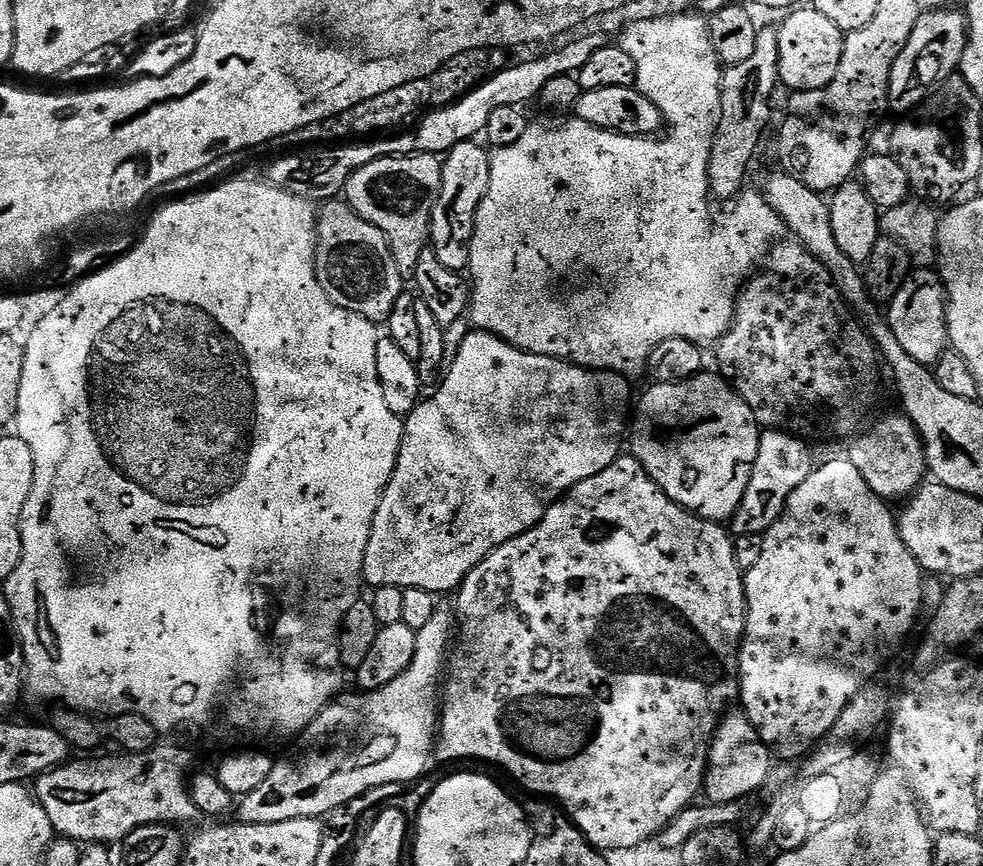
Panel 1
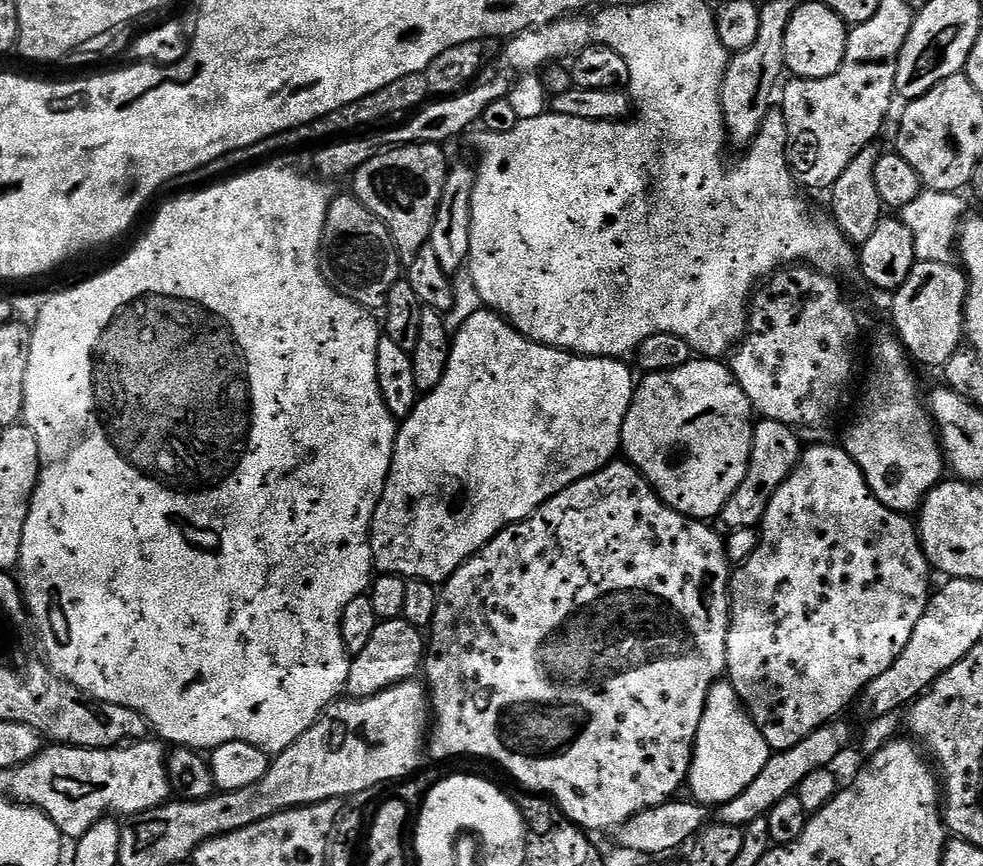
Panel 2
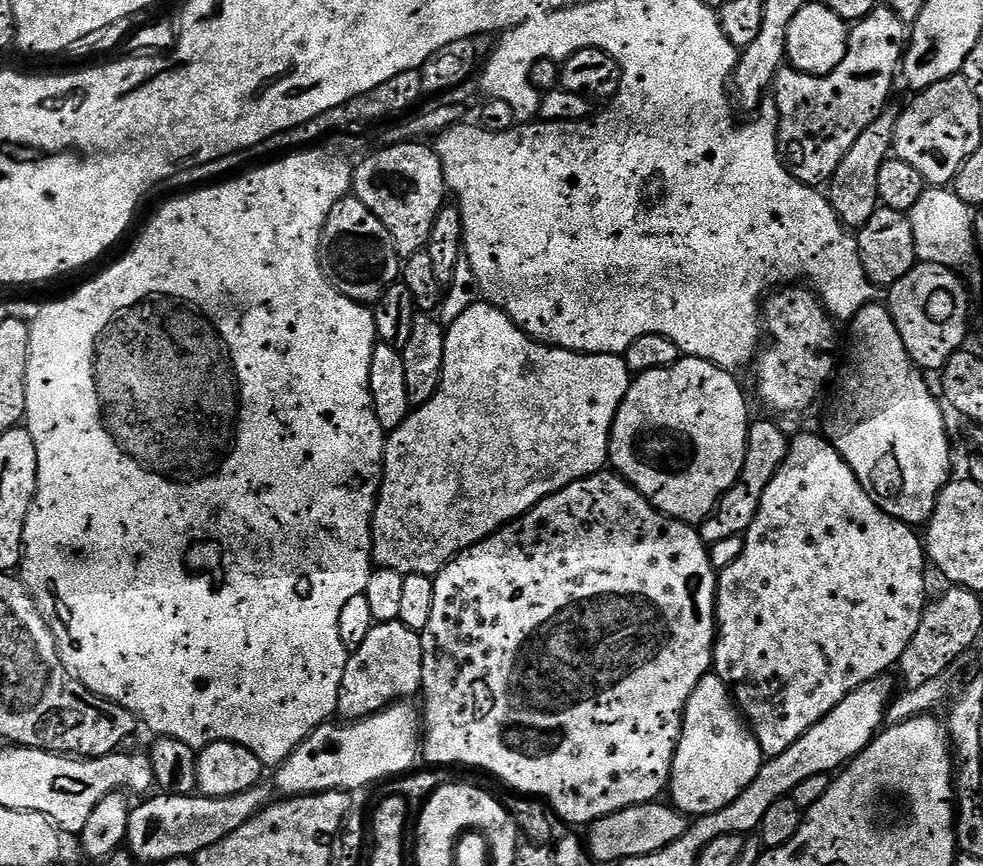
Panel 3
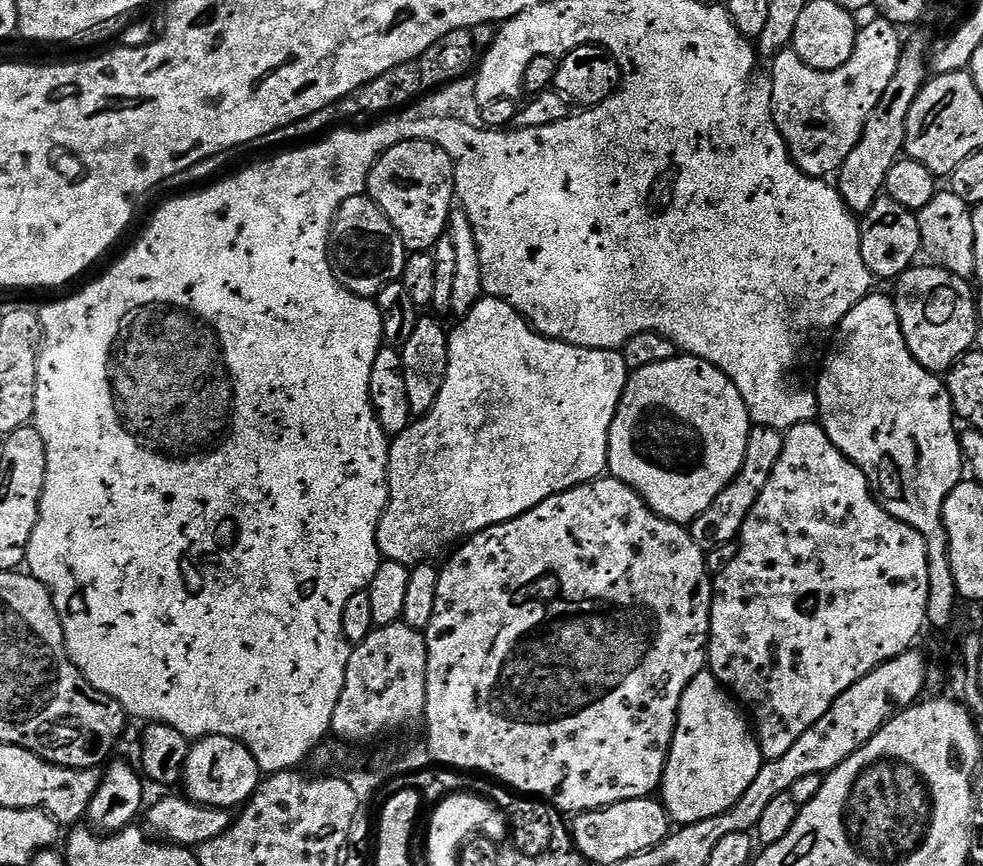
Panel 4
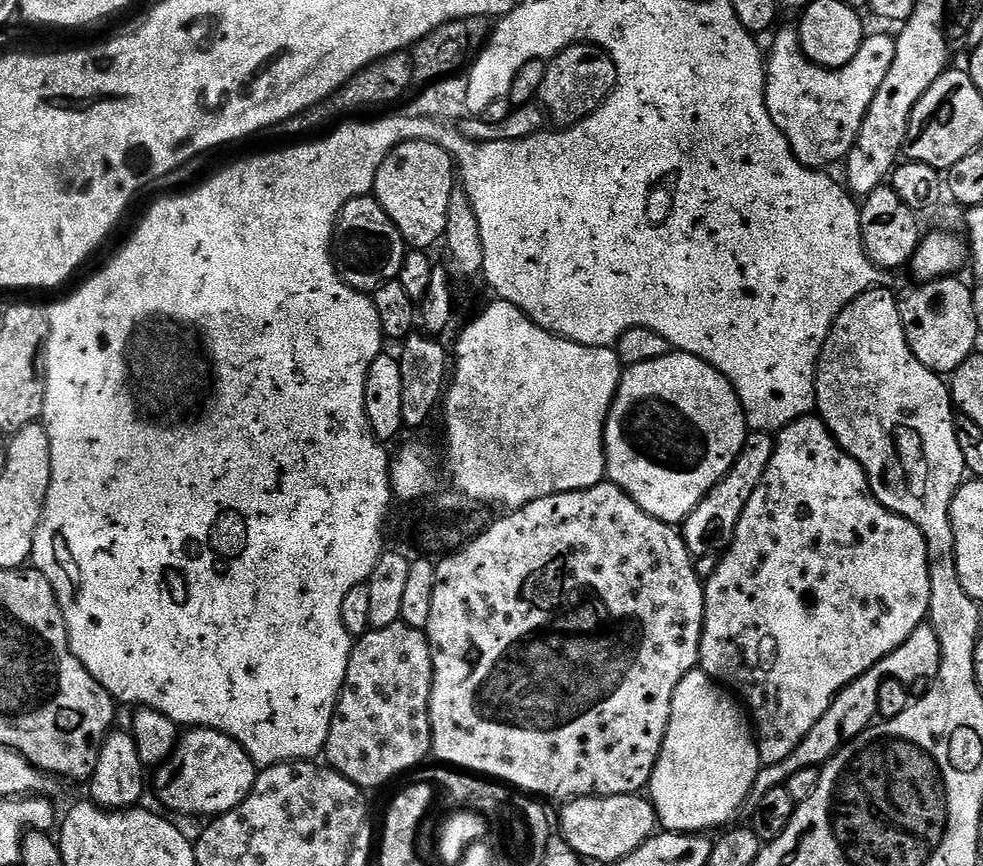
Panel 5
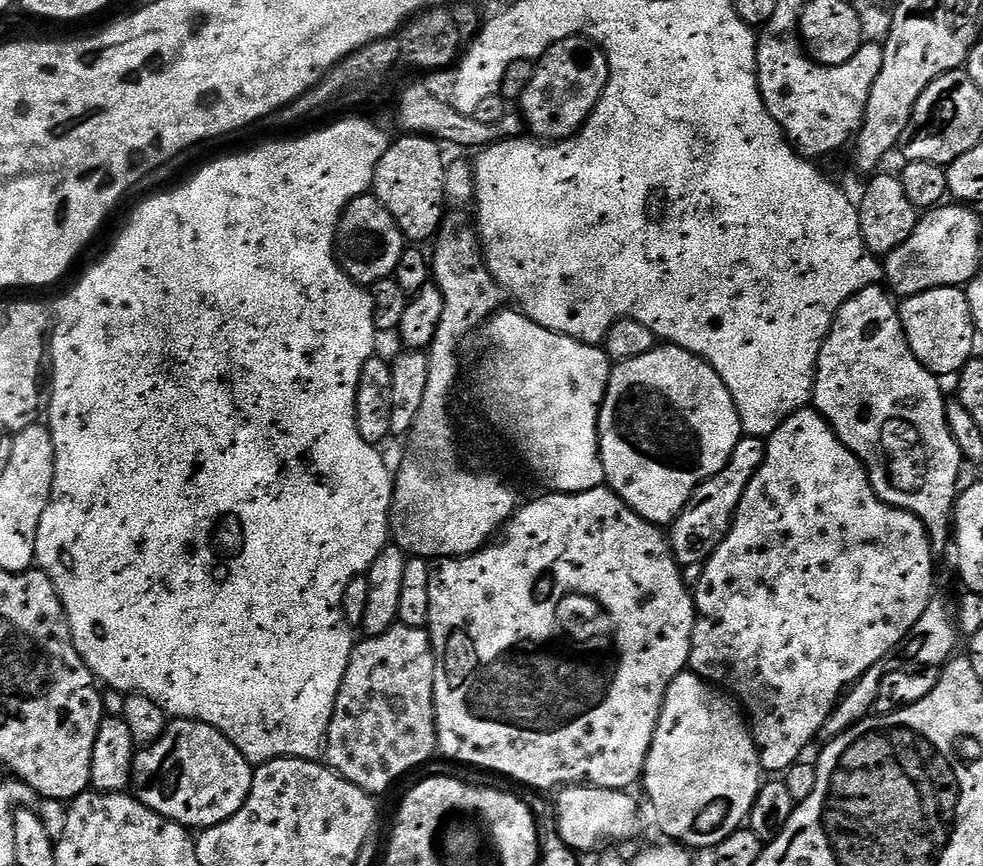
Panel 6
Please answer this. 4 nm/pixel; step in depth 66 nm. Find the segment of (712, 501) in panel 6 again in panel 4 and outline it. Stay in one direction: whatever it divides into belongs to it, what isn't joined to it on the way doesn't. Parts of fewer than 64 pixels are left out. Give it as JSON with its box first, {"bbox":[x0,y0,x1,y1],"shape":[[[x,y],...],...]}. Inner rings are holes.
{"bbox":[690,425,784,554],"shape":[[[755,425],[748,432],[746,442],[746,458],[744,464],[732,481],[702,510],[702,514],[697,520],[692,521],[690,531],[694,542],[703,548],[705,553],[712,554],[715,548],[724,548],[728,543],[735,541],[739,537],[742,526],[746,522],[746,514],[754,510],[754,502],[758,502],[758,494],[762,494],[762,489],[766,487],[766,482],[770,482],[770,474],[774,466],[778,466],[778,458],[782,455],[784,445],[784,433],[774,430],[770,426]]]}

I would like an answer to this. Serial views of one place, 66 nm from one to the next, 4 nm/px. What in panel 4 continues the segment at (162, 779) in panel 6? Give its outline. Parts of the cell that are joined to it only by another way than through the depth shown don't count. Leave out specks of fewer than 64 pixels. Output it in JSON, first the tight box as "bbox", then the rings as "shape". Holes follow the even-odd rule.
{"bbox":[182,736,261,810],"shape":[[[205,736],[189,747],[188,758],[184,763],[182,789],[187,799],[203,804],[205,808],[236,810],[252,799],[261,779],[258,762],[254,762],[254,754],[250,754],[245,744],[225,736]]]}

